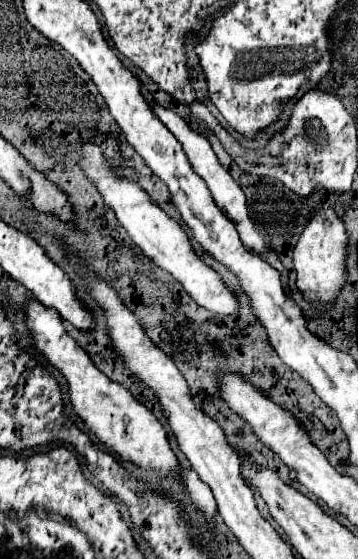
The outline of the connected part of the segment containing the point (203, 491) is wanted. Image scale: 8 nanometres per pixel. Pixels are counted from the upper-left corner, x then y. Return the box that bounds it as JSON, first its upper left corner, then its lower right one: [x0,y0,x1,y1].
[183,469,217,517]

